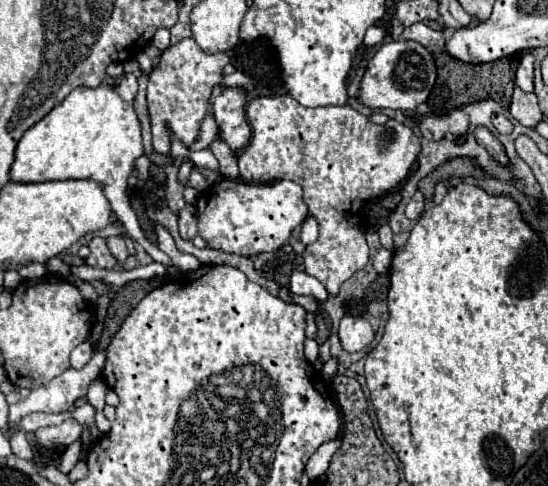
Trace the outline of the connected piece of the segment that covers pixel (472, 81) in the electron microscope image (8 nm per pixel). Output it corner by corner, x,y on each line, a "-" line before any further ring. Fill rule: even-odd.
442,50
434,54
434,60
440,74
438,74
432,96
428,98
432,112
448,114
450,110
458,106
466,106
484,98
496,98
496,102
500,102
504,108
510,106
510,98
514,90
514,72
520,64
520,54
512,54
512,56
500,58
496,62
486,62
486,64
466,64
450,56
446,50
-
450,72
468,72
468,74
450,74

